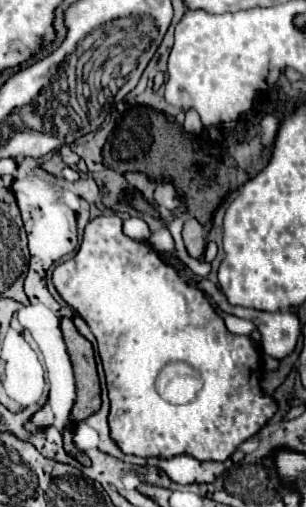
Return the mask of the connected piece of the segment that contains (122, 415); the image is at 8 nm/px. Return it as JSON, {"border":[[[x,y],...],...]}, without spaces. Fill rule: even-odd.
{"border":[[[100,215],[96,219],[92,219],[86,229],[84,229],[84,237],[82,237],[82,245],[78,249],[78,253],[58,265],[54,269],[54,275],[52,275],[52,283],[54,287],[58,289],[60,297],[88,323],[90,331],[94,333],[96,341],[98,341],[98,353],[100,353],[100,359],[102,359],[102,367],[104,367],[104,375],[106,375],[106,387],[108,387],[108,397],[110,397],[110,415],[108,415],[108,425],[110,425],[110,437],[112,441],[120,447],[122,453],[126,455],[136,455],[136,457],[158,457],[158,459],[172,459],[176,455],[190,455],[198,461],[226,461],[234,451],[236,447],[250,439],[254,433],[258,433],[262,429],[262,425],[274,415],[276,411],[276,403],[262,395],[260,391],[260,383],[258,383],[258,373],[262,371],[262,365],[260,365],[260,349],[256,347],[256,343],[250,339],[250,337],[240,337],[240,335],[234,335],[226,329],[224,321],[214,313],[214,309],[210,307],[208,299],[204,297],[204,293],[200,289],[194,289],[190,285],[186,285],[180,277],[178,277],[178,271],[164,263],[156,253],[154,249],[148,245],[148,243],[140,243],[140,241],[134,241],[130,237],[126,237],[122,233],[122,219],[120,217],[106,217],[106,215]],[[170,361],[186,361],[190,363],[194,369],[200,371],[202,379],[204,379],[204,387],[202,391],[196,395],[196,399],[188,405],[170,405],[166,403],[158,393],[156,393],[156,387],[154,387],[154,381],[156,381],[156,375],[158,371],[170,363]]]}

